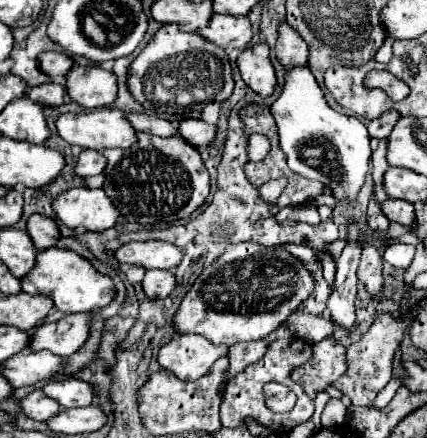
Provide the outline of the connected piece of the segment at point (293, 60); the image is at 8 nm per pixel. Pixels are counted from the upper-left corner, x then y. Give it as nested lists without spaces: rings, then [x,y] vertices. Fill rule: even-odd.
[[[286,22],[280,24],[280,38],[276,44],[276,56],[286,70],[292,70],[296,66],[304,66],[304,68],[310,66],[310,62],[308,62],[310,54],[308,54],[306,42],[302,42],[298,32],[292,30]]]

